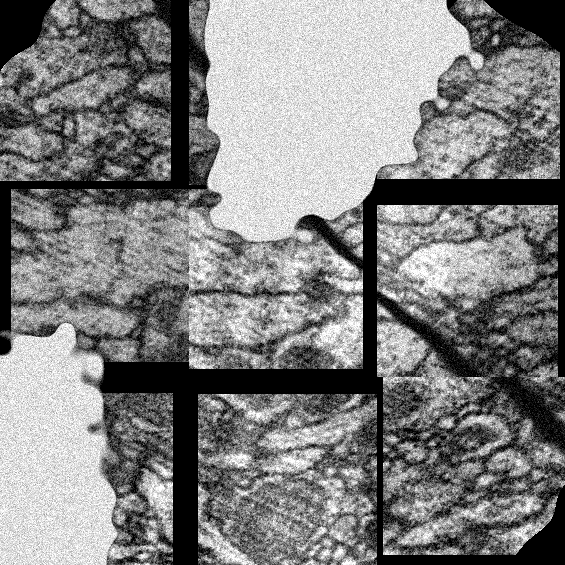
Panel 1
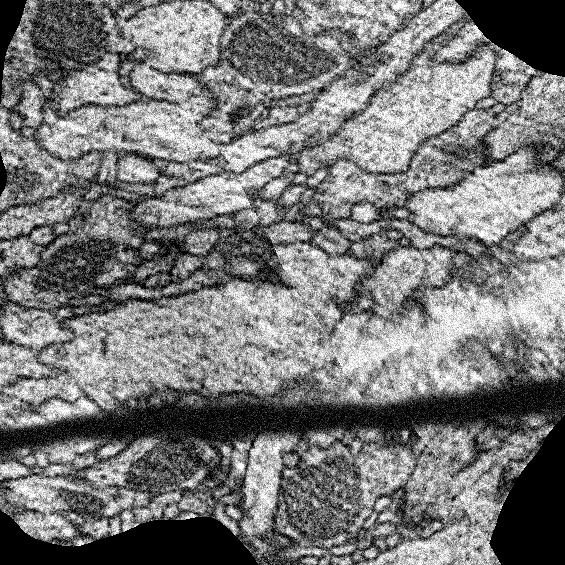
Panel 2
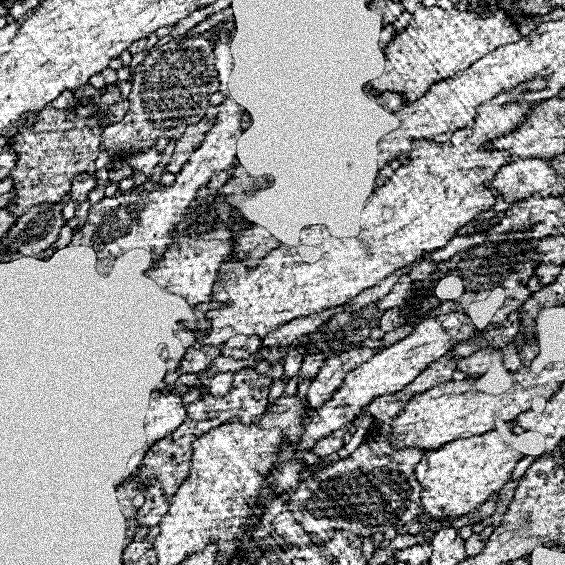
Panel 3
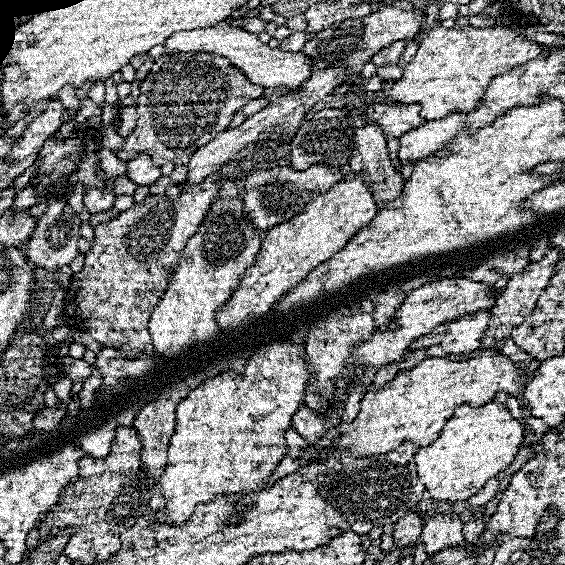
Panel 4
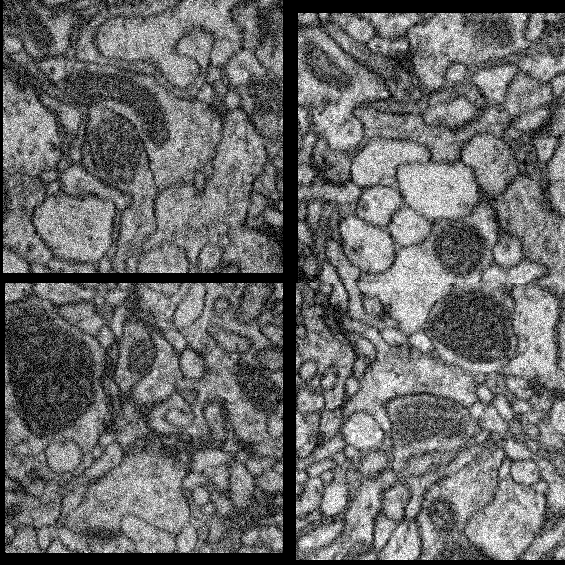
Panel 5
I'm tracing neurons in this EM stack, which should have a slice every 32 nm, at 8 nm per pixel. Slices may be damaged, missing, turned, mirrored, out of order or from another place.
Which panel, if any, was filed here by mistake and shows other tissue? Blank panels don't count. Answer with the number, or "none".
5

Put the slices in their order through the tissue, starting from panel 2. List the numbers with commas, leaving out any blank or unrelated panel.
2, 3, 1, 4

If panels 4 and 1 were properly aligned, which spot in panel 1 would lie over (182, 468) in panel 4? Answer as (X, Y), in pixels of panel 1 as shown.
(457, 153)

